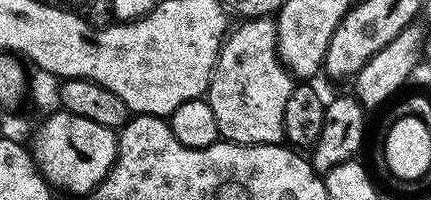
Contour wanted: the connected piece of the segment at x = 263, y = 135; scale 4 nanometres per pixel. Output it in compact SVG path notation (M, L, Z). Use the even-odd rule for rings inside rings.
M251 17L229 30L204 97L216 119L219 138L238 145L276 145L285 138L284 106L296 84L278 57L278 27L270 17Z

